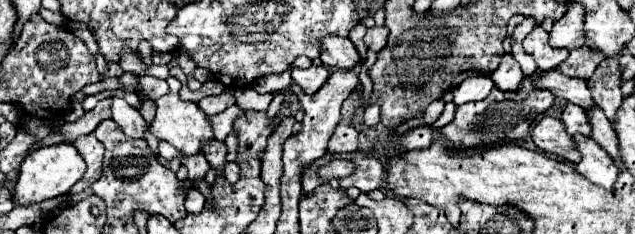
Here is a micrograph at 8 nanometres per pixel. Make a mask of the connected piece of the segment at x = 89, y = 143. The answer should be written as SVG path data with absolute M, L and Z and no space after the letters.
M94 134L78 136L74 146L84 156L88 168L86 168L86 174L82 176L82 180L72 186L72 190L70 190L72 196L80 194L86 188L90 188L92 182L96 182L96 178L100 178L100 174L102 174L102 158L104 158L104 144L100 144L100 140Z

